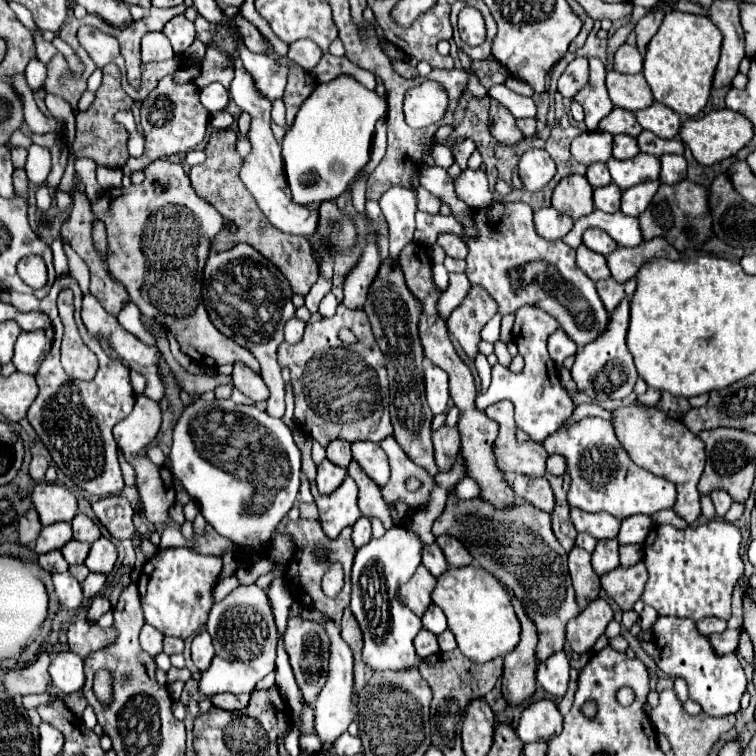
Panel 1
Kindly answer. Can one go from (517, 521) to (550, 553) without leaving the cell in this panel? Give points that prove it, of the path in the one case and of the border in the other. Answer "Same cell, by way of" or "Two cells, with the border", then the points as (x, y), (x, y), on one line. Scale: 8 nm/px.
Same cell, by way of (527, 546)

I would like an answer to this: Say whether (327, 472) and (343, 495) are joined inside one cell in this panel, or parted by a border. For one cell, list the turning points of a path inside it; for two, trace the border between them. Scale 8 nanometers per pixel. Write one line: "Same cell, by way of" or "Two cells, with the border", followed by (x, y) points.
Two cells, with the border (316, 481), (318, 492), (321, 495), (328, 495), (342, 484), (347, 475)

